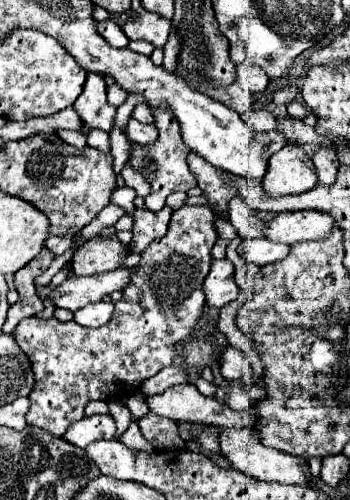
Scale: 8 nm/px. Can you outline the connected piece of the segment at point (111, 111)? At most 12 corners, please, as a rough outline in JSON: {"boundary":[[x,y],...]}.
{"boundary":[[87,74],[75,102],[83,134],[111,130],[115,106],[107,102],[103,74]]}

